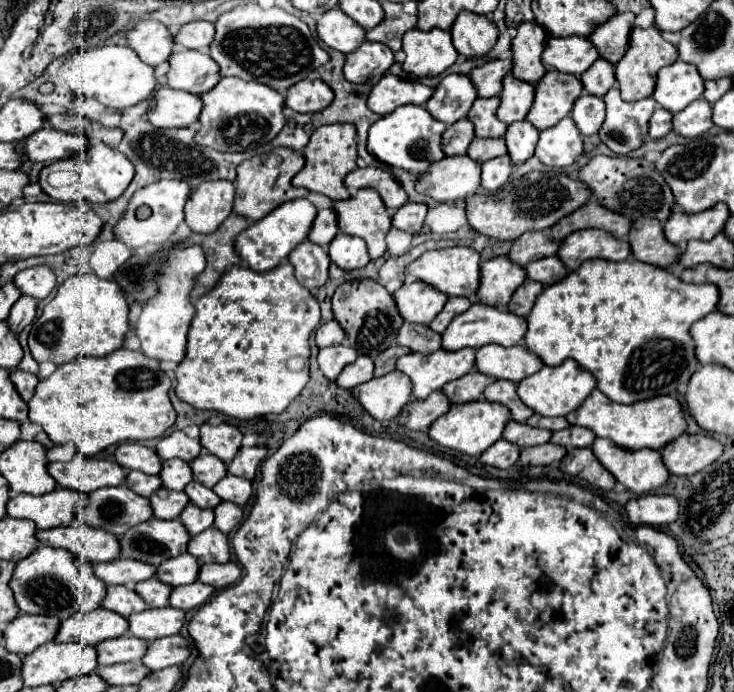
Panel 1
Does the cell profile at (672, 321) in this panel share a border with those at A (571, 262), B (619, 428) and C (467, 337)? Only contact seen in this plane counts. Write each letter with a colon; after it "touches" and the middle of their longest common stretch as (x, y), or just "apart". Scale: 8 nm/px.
A: touches (597, 258)
B: touches (632, 403)
C: touches (525, 331)

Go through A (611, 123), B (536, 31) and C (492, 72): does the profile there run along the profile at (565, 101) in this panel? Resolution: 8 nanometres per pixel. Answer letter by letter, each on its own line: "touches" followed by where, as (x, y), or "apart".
A: apart
B: touches (541, 77)
C: apart

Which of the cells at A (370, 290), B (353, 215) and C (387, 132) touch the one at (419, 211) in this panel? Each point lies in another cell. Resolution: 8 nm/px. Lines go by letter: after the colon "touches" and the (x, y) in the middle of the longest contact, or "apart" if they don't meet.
A: apart
B: touches (391, 218)
C: apart

